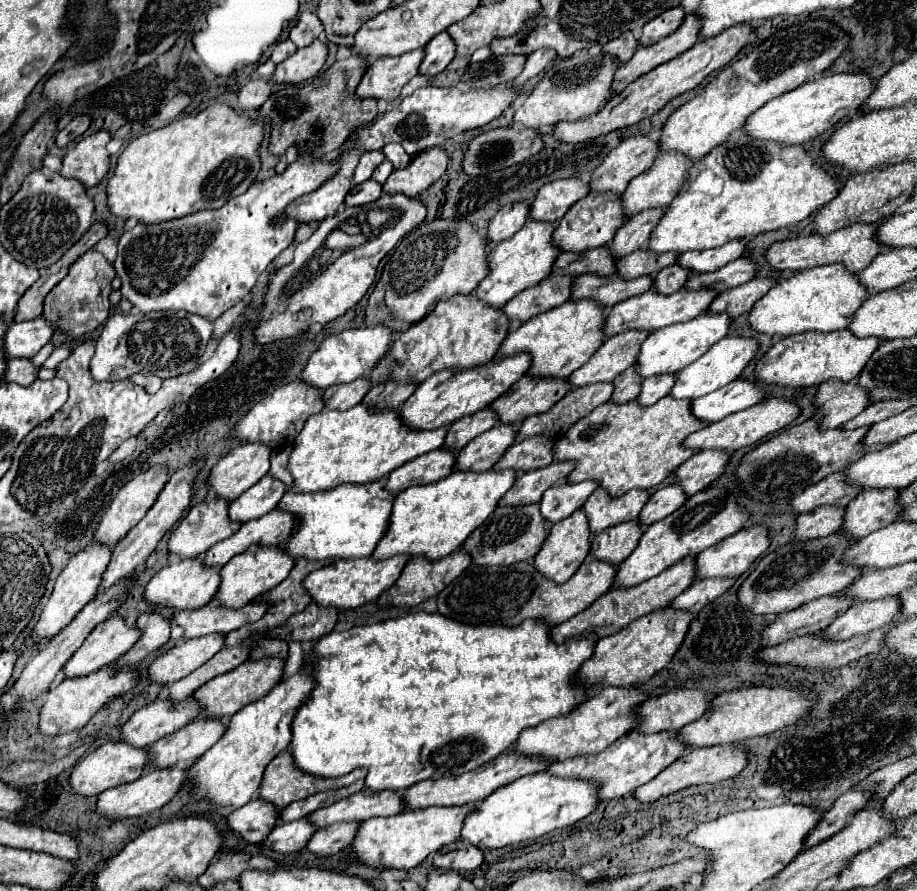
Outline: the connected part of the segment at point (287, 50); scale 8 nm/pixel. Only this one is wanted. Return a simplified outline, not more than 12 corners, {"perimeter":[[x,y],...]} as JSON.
{"perimeter":[[290,40],[274,44],[270,60],[274,64],[296,52]]}

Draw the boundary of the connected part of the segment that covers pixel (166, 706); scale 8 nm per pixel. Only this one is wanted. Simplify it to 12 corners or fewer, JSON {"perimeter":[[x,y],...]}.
{"perimeter":[[158,698],[128,718],[120,740],[146,748],[198,714],[192,698]]}

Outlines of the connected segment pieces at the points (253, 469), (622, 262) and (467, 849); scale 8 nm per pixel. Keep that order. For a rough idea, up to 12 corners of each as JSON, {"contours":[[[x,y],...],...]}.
{"contours":[[[270,448],[230,450],[208,476],[208,490],[236,500],[270,470]],[[638,250],[616,260],[622,280],[656,276],[676,256]],[[464,842],[434,854],[434,866],[456,872],[474,870],[482,850]]]}

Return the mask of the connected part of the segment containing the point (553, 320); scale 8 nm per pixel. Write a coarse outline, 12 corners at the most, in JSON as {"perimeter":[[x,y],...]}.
{"perimeter":[[566,302],[512,330],[494,362],[566,380],[604,342],[604,310]]}

